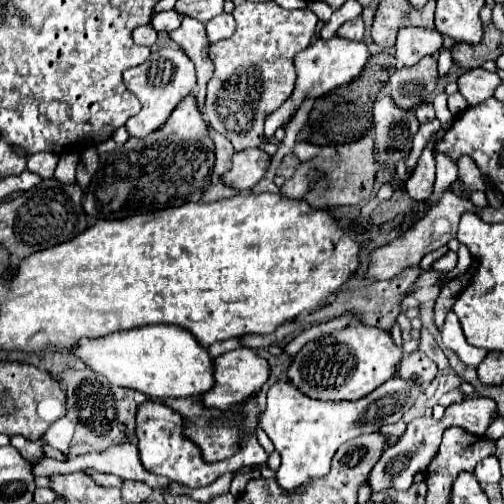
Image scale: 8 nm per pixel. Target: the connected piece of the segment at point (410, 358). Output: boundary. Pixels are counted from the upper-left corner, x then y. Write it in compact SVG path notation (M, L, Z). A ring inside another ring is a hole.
M420 350L404 356L398 368L400 378L404 378L406 382L416 382L422 388L426 388L436 378L436 374L438 374L436 364Z

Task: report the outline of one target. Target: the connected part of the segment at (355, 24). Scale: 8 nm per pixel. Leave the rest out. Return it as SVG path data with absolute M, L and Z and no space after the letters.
M358 16L358 18L354 18L354 20L348 20L348 22L344 22L344 24L340 26L338 34L340 34L342 38L362 40L362 36L364 36L364 20L362 20L362 16Z

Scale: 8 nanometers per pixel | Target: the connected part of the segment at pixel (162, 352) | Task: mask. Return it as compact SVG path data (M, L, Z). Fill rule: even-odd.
M142 326L128 332L116 332L98 340L80 340L72 356L82 358L88 368L104 376L108 382L132 390L140 390L150 398L184 398L202 396L214 386L214 360L208 348L200 346L188 330L180 326Z

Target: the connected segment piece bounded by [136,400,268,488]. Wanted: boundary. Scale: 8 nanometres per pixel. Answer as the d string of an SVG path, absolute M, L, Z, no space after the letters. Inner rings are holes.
M146 400L138 406L138 412L136 412L138 450L140 450L140 460L148 472L166 476L170 482L178 482L188 488L202 488L226 472L234 472L242 466L252 466L252 464L264 466L268 460L268 456L266 456L264 448L258 444L258 440L254 436L244 436L240 440L240 450L232 458L220 460L214 464L206 464L200 458L200 448L196 444L192 444L192 440L184 438L182 426L184 426L184 418L168 406L152 406L152 400Z

